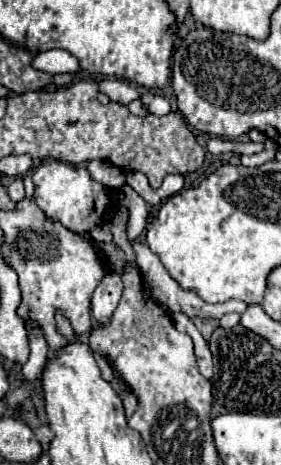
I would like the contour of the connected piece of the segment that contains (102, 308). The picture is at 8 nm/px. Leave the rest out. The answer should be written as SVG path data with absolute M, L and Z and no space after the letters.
M108 273L100 287L96 287L92 295L92 317L98 325L108 325L112 319L112 311L116 311L116 303L124 291L122 279L118 273Z

